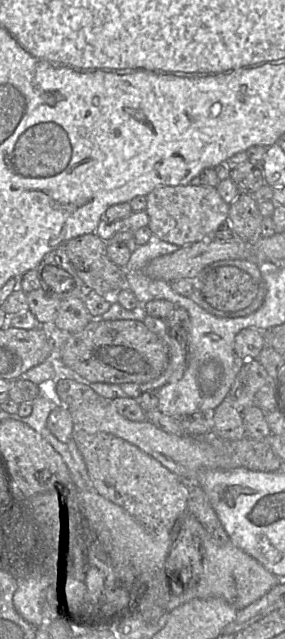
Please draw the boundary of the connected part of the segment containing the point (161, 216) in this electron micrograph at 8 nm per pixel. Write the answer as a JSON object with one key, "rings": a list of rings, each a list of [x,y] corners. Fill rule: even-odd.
{"rings":[[[191,184],[163,186],[151,191],[146,198],[145,211],[149,216],[148,227],[152,234],[179,247],[213,239],[219,225],[228,221],[230,205],[222,199],[216,187]]]}

